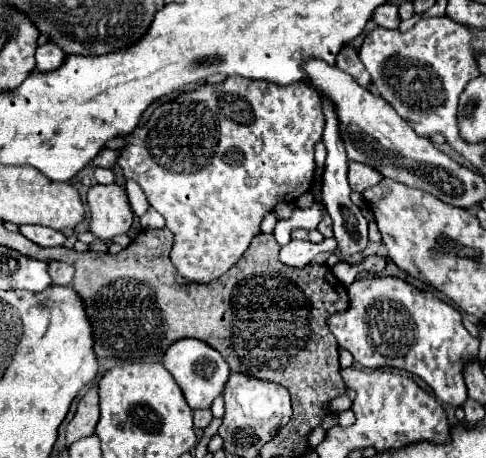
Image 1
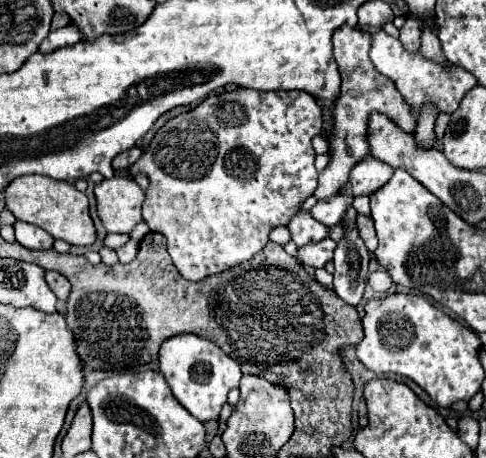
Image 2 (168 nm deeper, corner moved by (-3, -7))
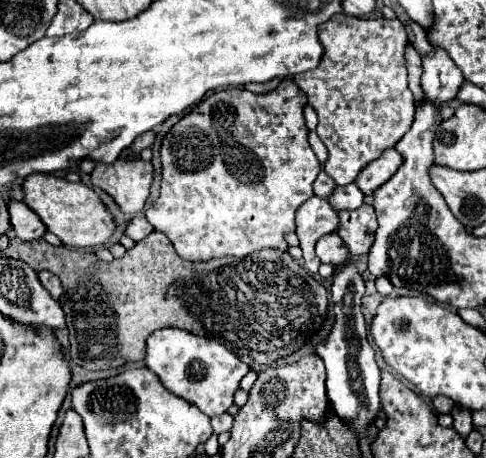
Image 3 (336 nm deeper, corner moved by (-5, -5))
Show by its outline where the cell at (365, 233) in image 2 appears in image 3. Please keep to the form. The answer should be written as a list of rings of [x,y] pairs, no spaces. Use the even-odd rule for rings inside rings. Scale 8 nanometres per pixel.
[[[363,205],[355,211],[339,213],[337,235],[343,239],[343,243],[347,245],[353,257],[361,253],[369,253],[373,245],[375,229],[377,229],[377,217],[371,205]]]

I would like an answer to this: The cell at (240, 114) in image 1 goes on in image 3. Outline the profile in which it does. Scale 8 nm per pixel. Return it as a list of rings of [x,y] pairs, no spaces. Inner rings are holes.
[[[283,79],[277,89],[257,95],[241,87],[229,87],[225,91],[215,91],[209,97],[205,97],[191,113],[187,113],[179,123],[175,123],[161,143],[161,191],[159,199],[145,211],[147,221],[161,233],[167,235],[167,239],[173,243],[179,257],[185,261],[211,261],[219,257],[247,257],[253,251],[259,249],[283,249],[287,251],[287,243],[283,239],[285,233],[295,231],[295,211],[313,195],[313,181],[317,179],[321,171],[321,163],[317,161],[311,145],[309,145],[309,131],[305,127],[303,107],[307,105],[307,95],[295,85],[293,79]]]

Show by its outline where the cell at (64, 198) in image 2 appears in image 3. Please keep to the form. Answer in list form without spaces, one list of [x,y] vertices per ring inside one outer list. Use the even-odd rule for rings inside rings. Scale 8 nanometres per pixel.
[[[31,173],[31,177],[23,181],[23,195],[23,203],[39,215],[47,231],[55,233],[63,241],[63,245],[77,249],[97,247],[107,243],[115,231],[115,221],[111,213],[105,209],[97,193],[83,183],[71,183],[47,173]]]

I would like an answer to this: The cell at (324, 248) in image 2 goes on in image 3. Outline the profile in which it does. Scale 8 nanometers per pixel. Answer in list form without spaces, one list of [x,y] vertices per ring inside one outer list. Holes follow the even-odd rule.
[[[331,233],[331,235],[323,235],[317,241],[317,257],[321,259],[321,263],[341,265],[349,257],[349,251],[347,251],[345,243],[339,239],[339,235]]]

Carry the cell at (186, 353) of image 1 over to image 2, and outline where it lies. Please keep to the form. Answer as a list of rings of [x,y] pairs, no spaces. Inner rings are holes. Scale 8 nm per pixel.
[[[179,333],[161,343],[159,373],[169,383],[175,399],[199,421],[217,421],[221,407],[227,401],[227,393],[233,387],[239,387],[243,377],[237,361],[225,355],[213,341],[193,333]]]

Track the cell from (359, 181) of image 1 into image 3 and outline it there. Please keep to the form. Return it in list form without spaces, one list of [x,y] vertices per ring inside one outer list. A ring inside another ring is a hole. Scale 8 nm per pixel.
[[[395,149],[383,151],[383,155],[379,159],[375,159],[373,163],[369,163],[359,173],[359,177],[355,179],[355,185],[359,185],[359,189],[365,195],[371,195],[377,187],[381,187],[385,181],[389,181],[395,175],[395,171],[399,169],[401,161],[403,159],[401,159],[401,155]]]

